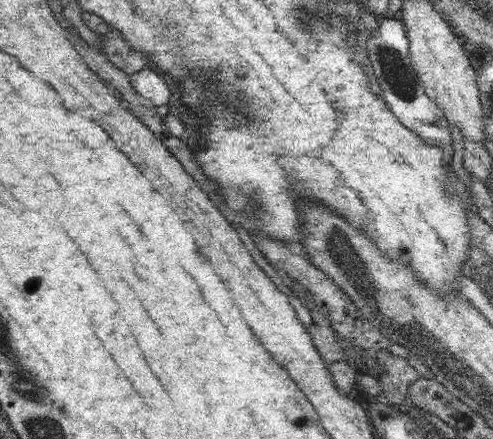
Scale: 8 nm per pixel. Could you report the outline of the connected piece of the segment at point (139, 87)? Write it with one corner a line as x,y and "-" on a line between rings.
144,68
129,75
132,89
142,98
150,101
154,106
168,104
171,92
164,79
149,68

